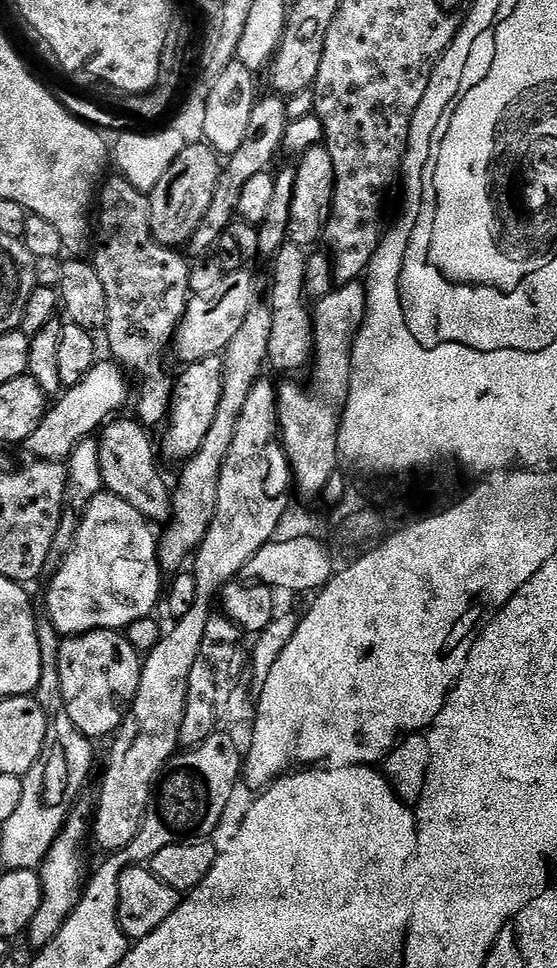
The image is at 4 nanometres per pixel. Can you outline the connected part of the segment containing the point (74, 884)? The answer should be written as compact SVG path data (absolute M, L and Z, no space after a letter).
M80 802L69 811L68 820L62 826L58 838L50 846L43 864L38 871L42 882L42 904L38 914L34 914L34 922L30 922L26 933L26 941L32 950L45 948L52 939L62 930L66 918L74 910L74 906L80 900L80 894L86 883L86 872L84 876L84 839L90 836L90 821L94 816L94 808L91 803Z

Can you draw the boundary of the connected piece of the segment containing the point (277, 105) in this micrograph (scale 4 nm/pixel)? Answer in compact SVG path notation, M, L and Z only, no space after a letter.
M268 94L268 97L261 97L254 105L250 124L240 149L234 154L229 155L225 166L221 169L218 186L215 187L214 199L210 204L206 215L202 218L198 228L195 230L188 243L192 257L205 257L211 247L212 249L219 243L220 236L226 226L235 219L239 211L242 190L246 183L254 178L254 174L267 171L272 165L277 152L281 151L285 128L289 123L287 116L286 103L283 97L275 94Z

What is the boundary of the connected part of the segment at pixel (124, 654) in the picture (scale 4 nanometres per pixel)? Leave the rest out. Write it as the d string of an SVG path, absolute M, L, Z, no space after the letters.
M116 630L69 636L60 646L62 698L70 722L84 736L111 737L119 729L126 709L136 701L142 656L130 646L127 635Z

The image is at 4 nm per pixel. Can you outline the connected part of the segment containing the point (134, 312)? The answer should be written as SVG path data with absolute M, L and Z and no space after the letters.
M119 174L109 175L103 181L98 192L98 231L94 236L94 251L90 256L90 263L96 268L98 278L106 292L108 303L108 348L112 351L111 359L123 366L133 377L140 379L140 393L135 393L135 419L148 430L154 430L163 425L172 408L172 394L174 391L174 376L168 373L163 364L164 355L168 348L173 347L176 331L180 329L182 318L188 309L188 301L192 296L190 290L191 267L186 263L180 264L180 252L174 248L167 248L158 242L150 226L150 206L148 196L140 192L133 184Z

